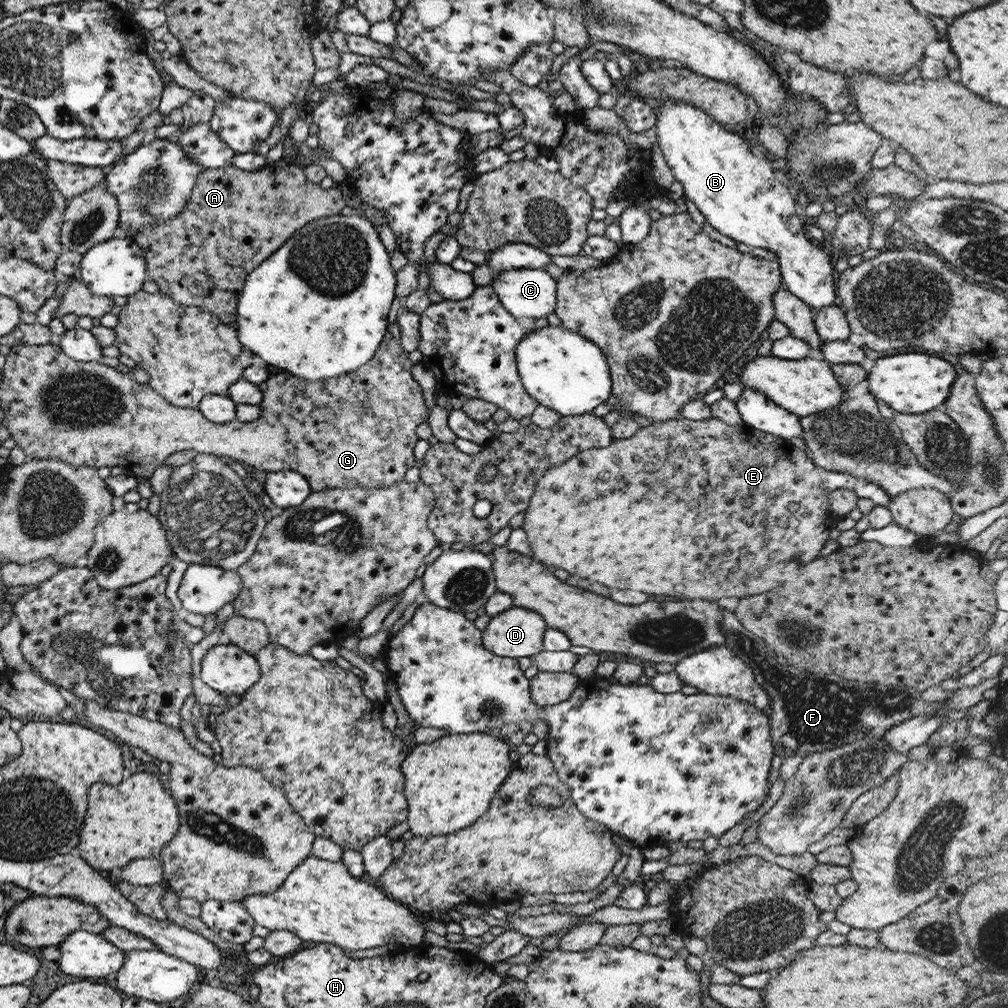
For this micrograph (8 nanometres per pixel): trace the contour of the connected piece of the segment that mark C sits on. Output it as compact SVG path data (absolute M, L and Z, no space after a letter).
M544 269L502 270L489 284L501 306L515 318L543 318L554 312L556 305L556 281Z

